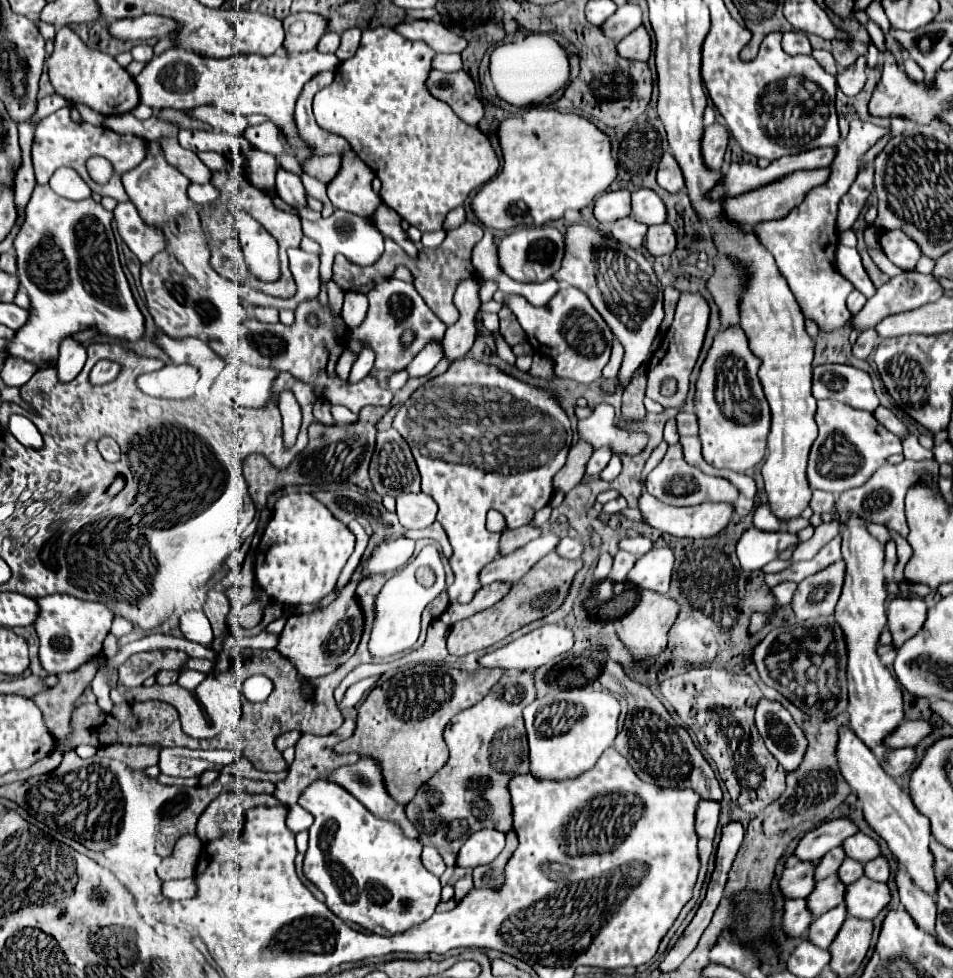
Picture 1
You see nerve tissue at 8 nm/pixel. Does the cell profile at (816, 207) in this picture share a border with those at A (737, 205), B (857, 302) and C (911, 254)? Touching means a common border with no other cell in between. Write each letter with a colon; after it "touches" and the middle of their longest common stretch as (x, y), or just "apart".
A: touches (797, 204)
B: touches (846, 305)
C: apart

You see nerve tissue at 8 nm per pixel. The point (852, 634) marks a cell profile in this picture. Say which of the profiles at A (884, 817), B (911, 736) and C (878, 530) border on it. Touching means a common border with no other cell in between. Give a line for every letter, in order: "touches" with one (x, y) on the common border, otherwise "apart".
A: touches (863, 742)
B: touches (887, 734)
C: touches (873, 536)

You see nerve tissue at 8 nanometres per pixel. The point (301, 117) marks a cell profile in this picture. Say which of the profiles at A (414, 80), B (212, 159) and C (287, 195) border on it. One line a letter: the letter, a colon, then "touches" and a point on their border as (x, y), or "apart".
A: touches (316, 119)
B: apart
C: apart

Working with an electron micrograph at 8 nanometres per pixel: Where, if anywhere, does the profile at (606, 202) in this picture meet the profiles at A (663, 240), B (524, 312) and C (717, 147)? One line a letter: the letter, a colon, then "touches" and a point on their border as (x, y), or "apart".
A: apart
B: apart
C: apart

